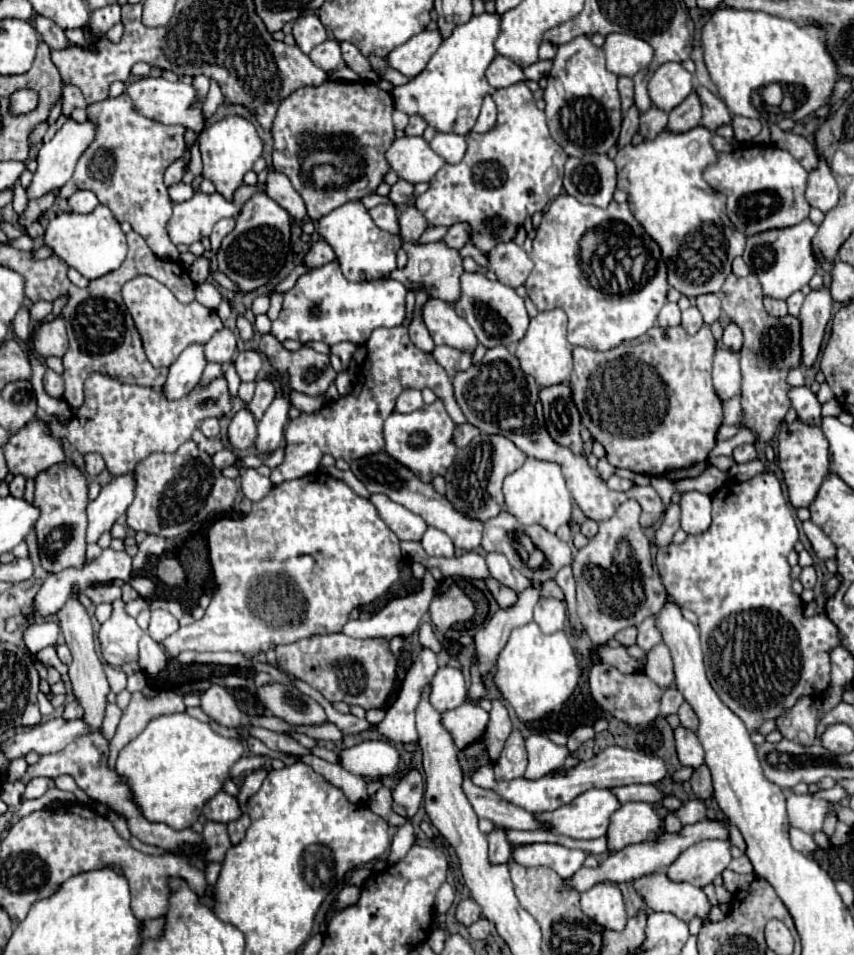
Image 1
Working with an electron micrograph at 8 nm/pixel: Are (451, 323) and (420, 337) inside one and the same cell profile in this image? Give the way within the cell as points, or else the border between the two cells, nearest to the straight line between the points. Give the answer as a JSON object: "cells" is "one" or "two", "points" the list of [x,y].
{"cells":"two","points":[[418,317],[425,323],[436,346]]}

